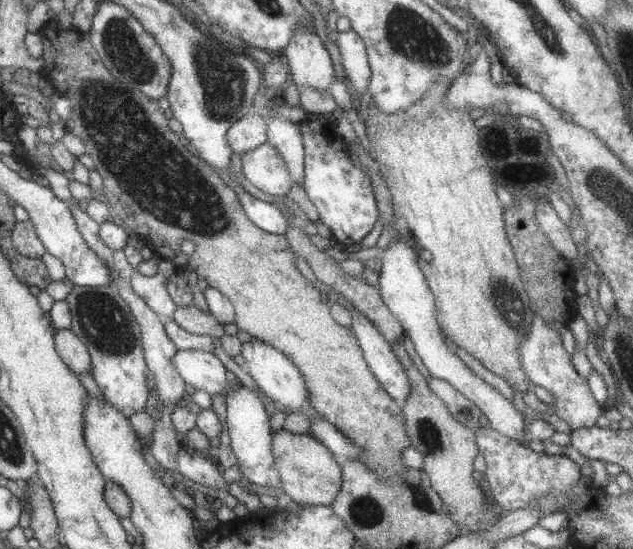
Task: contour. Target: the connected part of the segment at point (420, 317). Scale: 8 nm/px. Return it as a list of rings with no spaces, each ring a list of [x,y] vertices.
[[[398,236],[398,239],[389,243],[384,249],[362,247],[357,252],[348,253],[348,258],[364,261],[378,258],[382,262],[373,283],[390,314],[400,323],[408,340],[412,342],[418,358],[428,370],[429,375],[445,380],[454,390],[477,406],[486,417],[486,426],[515,438],[519,442],[522,437],[524,420],[520,413],[512,407],[511,401],[504,398],[498,390],[482,378],[474,375],[472,370],[444,343],[446,336],[435,315],[435,296],[426,284],[414,249],[403,243],[403,240]]]

